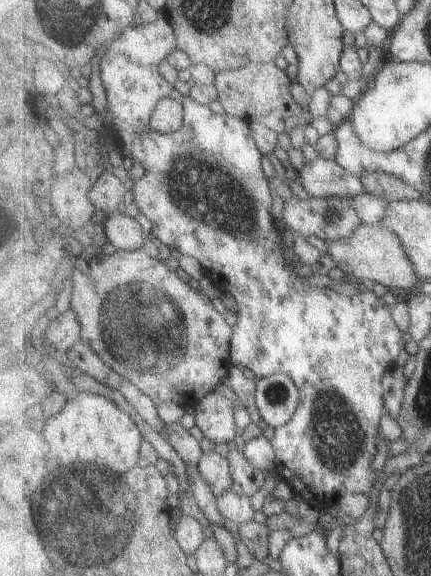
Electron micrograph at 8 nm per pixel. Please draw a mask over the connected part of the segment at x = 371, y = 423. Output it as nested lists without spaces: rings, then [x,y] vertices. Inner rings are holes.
[[[160,16],[153,24],[133,26],[135,30],[128,28],[125,34],[105,42],[87,69],[88,87],[103,88],[103,92],[99,92],[99,96],[103,94],[103,100],[107,100],[109,92],[113,120],[108,129],[114,141],[118,141],[124,155],[147,168],[145,176],[132,188],[135,202],[152,222],[153,235],[172,249],[175,247],[182,254],[195,257],[207,276],[224,292],[235,296],[239,311],[232,339],[234,365],[249,368],[261,379],[283,372],[302,390],[302,406],[294,419],[276,428],[272,438],[278,453],[278,474],[291,484],[298,497],[301,492],[305,493],[301,497],[307,500],[319,498],[319,494],[327,495],[331,506],[347,492],[373,494],[380,476],[373,468],[373,460],[380,444],[381,420],[388,411],[383,396],[383,378],[405,351],[405,332],[395,320],[395,311],[389,310],[383,298],[373,290],[361,289],[356,295],[347,296],[336,288],[318,287],[306,281],[313,270],[299,269],[298,261],[287,256],[291,247],[283,240],[284,228],[271,213],[273,196],[269,178],[263,172],[265,154],[259,148],[250,122],[227,113],[213,112],[210,105],[183,96],[161,76],[159,64],[179,49],[179,40],[169,22],[168,17]],[[165,96],[181,100],[187,110],[185,126],[181,130],[162,133],[150,127],[155,108]]]

